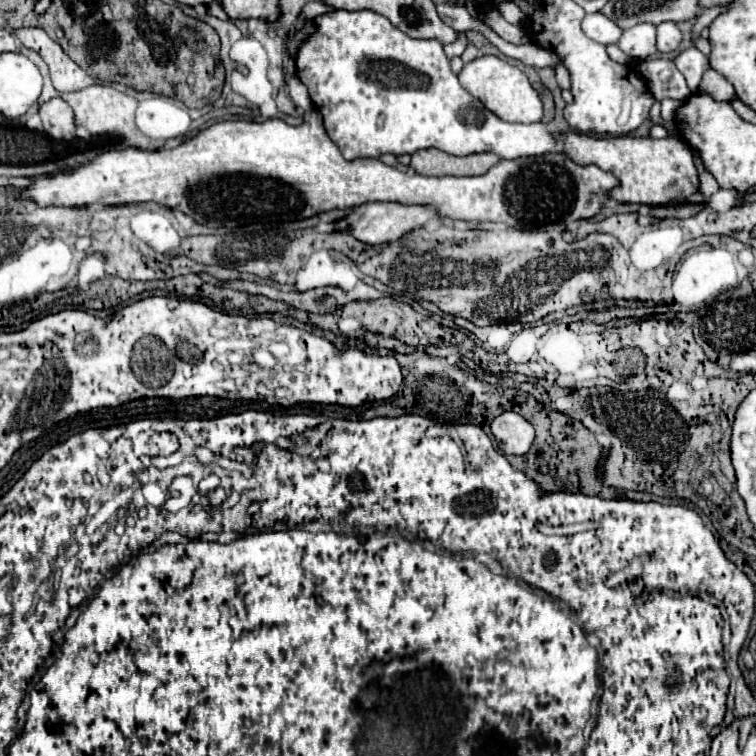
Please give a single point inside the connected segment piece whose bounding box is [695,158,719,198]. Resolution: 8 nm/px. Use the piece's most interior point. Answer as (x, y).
(707, 185)

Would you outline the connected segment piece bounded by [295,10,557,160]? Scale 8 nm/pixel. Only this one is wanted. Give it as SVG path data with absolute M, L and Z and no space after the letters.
M331 10L313 20L315 32L299 46L295 64L297 76L307 86L315 108L323 116L329 138L339 146L347 160L381 154L413 154L421 148L437 148L453 156L473 152L493 152L505 160L517 160L553 152L557 142L545 124L511 124L487 110L457 80L439 40L411 38L395 28L387 18L371 10Z

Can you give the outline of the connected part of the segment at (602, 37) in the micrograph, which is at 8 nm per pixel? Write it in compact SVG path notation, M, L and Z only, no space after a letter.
M601 12L585 14L581 26L583 26L583 32L591 40L595 40L595 42L599 42L603 46L611 44L611 42L617 42L619 34L621 34L621 28L615 22L611 22L607 16L603 16Z

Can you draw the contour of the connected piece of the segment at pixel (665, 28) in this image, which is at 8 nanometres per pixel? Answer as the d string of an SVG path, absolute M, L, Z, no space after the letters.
M663 22L657 26L657 50L673 52L681 42L681 32L675 22Z

